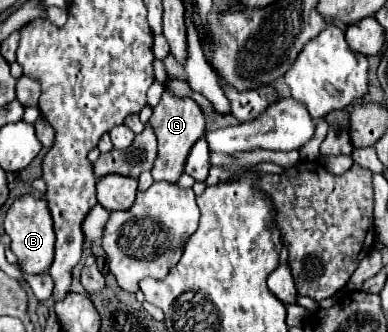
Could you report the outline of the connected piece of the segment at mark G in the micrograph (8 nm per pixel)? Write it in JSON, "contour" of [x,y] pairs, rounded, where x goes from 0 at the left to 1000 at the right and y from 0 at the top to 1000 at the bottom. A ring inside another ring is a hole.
{"contour":[[[428,268],[418,280],[412,310],[397,322],[397,340],[392,340],[381,377],[397,389],[397,401],[407,413],[407,473],[402,473],[397,503],[392,503],[392,533],[397,533],[397,545],[454,551],[459,533],[474,515],[474,491],[479,491],[479,473],[485,473],[495,437],[515,413],[526,413],[526,401],[531,401],[531,370],[526,370],[521,328],[500,298],[454,292]]]}

